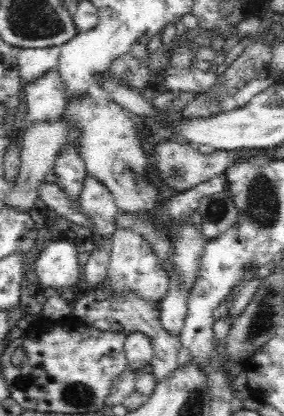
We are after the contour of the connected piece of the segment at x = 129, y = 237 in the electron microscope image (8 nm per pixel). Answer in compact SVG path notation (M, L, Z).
M115 230L111 236L110 244L112 245L112 253L108 275L109 282L111 282L109 285L112 285L114 293L117 295L121 291L131 289L146 301L153 300L159 305L160 299L165 295L165 291L169 289L168 275L157 256L143 242L143 238L133 232Z

